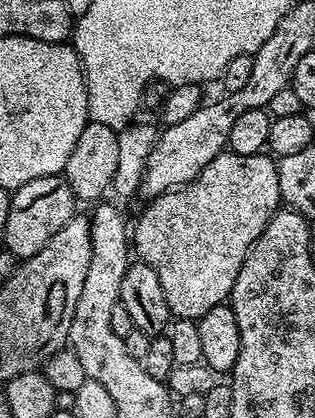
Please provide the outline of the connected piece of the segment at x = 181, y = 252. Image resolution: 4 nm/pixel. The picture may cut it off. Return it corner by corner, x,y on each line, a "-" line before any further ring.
226,149
217,155
184,187
168,191
148,202
145,212
135,219
131,231
131,243
142,251
146,260
160,265
171,280
178,312
200,320
215,305
226,302
233,294
233,286
247,261
249,251
257,243
263,229
273,220
282,206
281,185
274,156
240,155

